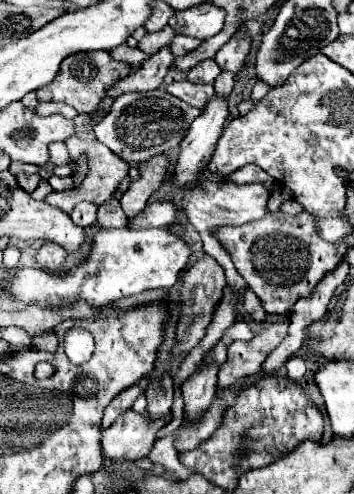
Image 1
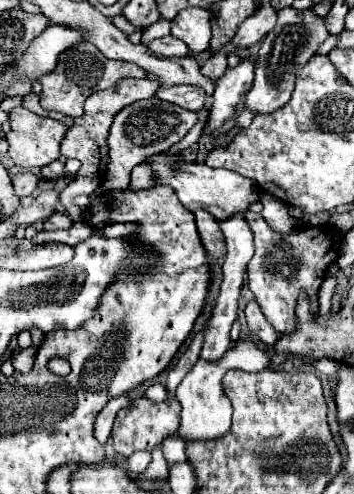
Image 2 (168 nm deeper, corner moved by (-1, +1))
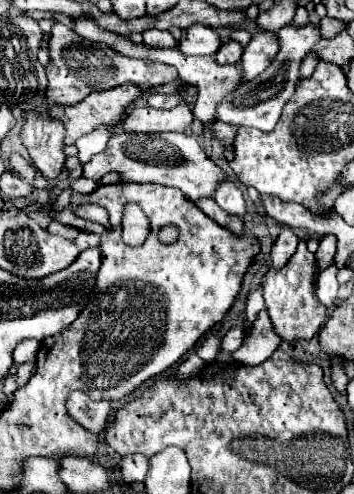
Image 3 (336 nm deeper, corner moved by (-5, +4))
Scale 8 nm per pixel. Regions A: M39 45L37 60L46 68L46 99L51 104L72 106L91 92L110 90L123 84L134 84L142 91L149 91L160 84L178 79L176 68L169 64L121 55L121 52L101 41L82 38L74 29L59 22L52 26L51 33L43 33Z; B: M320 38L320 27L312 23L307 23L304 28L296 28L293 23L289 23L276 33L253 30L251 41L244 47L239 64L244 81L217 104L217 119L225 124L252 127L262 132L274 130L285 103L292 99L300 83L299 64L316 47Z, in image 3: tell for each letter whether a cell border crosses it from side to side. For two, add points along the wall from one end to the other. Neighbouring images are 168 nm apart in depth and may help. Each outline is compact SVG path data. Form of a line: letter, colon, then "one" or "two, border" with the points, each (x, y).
A: two, border (49, 33), (47, 43), (49, 56), (46, 67)
B: two, border (276, 33), (278, 48), (273, 59), (265, 69), (251, 79), (244, 81)

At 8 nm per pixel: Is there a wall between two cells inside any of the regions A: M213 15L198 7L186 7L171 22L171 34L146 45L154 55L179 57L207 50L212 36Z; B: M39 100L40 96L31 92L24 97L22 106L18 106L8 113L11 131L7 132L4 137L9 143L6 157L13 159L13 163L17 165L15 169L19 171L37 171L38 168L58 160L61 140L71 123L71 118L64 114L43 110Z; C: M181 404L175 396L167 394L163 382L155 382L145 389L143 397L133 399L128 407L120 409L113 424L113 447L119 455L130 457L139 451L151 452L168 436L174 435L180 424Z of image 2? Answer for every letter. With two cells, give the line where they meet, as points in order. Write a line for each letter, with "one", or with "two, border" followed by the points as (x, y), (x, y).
A: two, border (170, 34), (180, 39), (190, 53)
B: two, border (22, 106), (24, 105), (33, 112), (44, 116), (62, 119), (68, 124)
C: two, border (171, 395), (160, 401), (151, 401), (144, 396)

